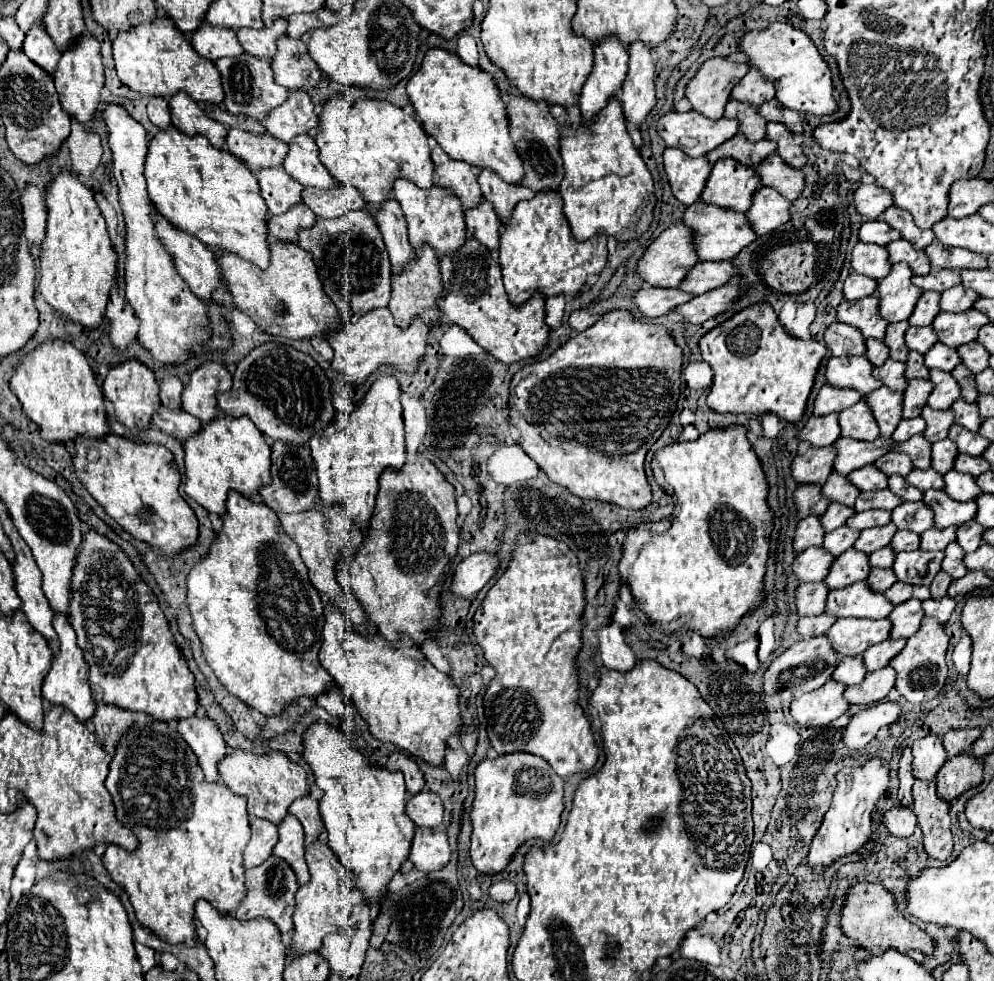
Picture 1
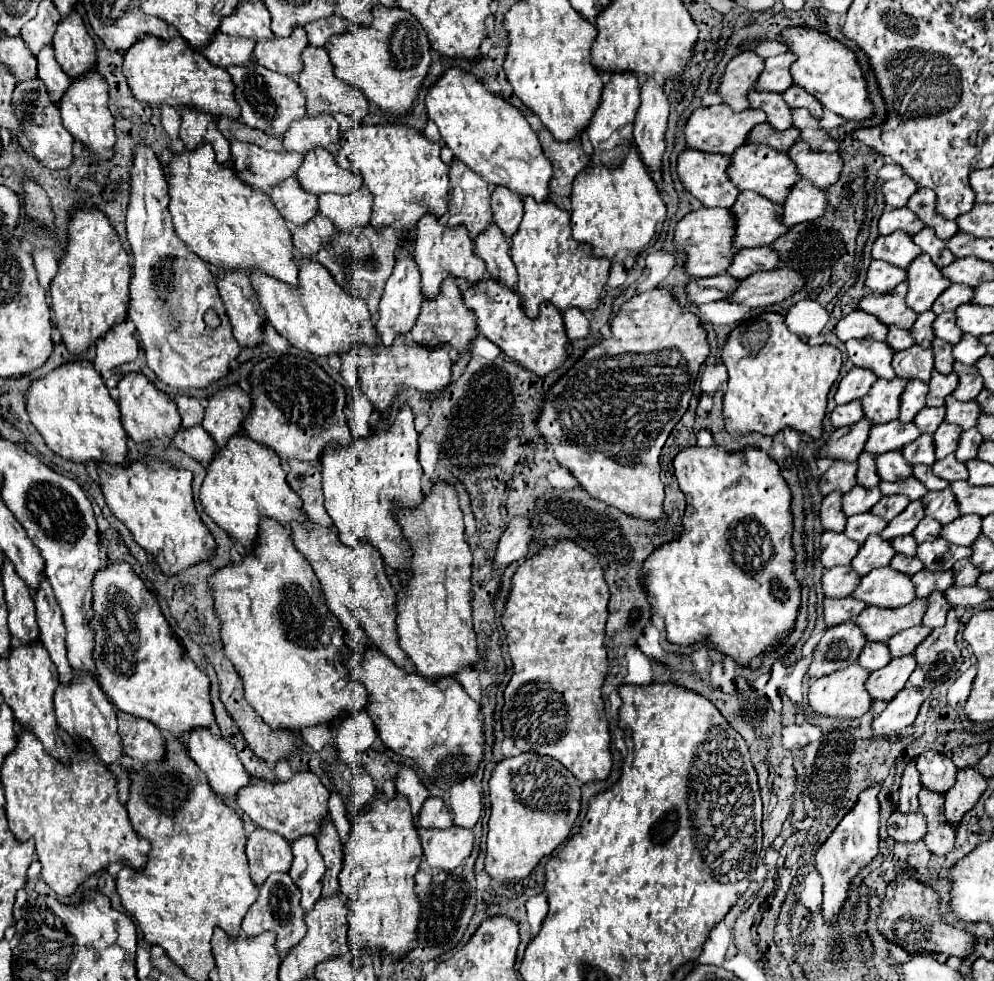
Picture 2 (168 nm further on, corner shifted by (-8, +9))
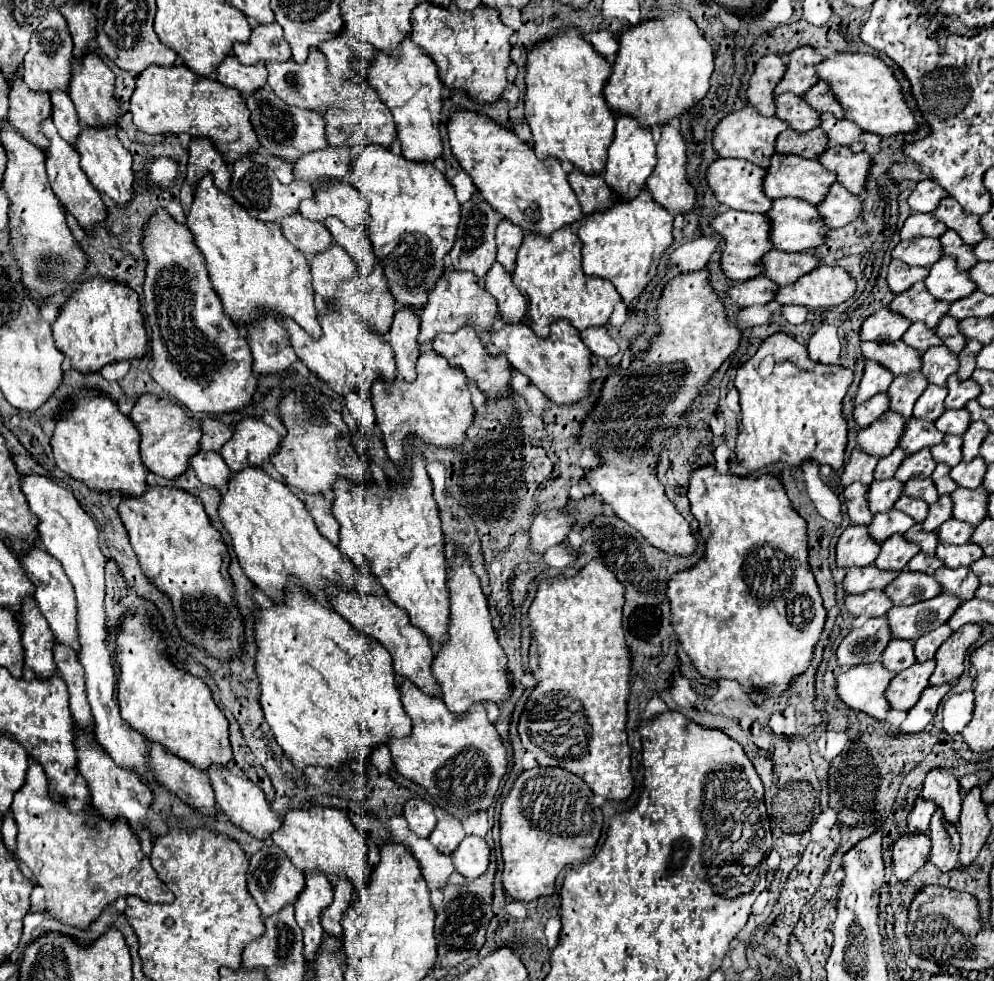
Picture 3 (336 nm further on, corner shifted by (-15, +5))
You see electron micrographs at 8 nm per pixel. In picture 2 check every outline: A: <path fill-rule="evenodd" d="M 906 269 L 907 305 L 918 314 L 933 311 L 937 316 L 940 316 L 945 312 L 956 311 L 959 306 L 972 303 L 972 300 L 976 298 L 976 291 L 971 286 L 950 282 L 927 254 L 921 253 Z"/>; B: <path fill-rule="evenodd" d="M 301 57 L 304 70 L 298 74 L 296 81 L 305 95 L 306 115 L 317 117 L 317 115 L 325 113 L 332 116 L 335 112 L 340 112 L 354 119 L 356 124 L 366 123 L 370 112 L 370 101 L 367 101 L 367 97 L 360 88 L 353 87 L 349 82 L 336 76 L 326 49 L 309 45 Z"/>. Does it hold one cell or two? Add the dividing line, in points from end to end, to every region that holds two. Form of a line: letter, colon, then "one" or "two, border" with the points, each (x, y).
A: two, border (952, 283), (932, 304), (932, 310)
B: one

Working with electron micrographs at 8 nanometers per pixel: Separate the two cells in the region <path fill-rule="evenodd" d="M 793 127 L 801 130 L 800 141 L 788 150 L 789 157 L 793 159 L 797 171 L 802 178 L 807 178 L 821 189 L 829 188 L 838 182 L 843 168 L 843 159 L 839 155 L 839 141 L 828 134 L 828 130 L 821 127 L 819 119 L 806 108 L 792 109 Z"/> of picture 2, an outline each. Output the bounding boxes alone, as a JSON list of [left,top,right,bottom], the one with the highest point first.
[[792,108,839,152],[788,141,843,189]]

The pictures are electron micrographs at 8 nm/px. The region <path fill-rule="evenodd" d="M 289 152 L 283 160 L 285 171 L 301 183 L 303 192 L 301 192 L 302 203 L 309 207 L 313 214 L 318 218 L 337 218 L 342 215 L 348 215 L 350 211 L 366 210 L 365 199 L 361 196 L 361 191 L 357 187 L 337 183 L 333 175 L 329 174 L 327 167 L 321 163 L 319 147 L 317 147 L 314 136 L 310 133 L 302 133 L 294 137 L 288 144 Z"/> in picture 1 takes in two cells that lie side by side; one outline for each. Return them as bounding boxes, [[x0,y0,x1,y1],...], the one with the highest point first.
[[283,133,336,189],[301,183,366,218]]

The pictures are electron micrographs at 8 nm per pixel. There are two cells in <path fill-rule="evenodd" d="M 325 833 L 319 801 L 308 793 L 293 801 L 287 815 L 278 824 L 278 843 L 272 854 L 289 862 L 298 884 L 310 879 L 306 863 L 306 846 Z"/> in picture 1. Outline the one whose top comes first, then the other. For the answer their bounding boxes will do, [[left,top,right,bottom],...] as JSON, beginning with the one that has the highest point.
[[288,793,325,846],[272,813,310,884]]

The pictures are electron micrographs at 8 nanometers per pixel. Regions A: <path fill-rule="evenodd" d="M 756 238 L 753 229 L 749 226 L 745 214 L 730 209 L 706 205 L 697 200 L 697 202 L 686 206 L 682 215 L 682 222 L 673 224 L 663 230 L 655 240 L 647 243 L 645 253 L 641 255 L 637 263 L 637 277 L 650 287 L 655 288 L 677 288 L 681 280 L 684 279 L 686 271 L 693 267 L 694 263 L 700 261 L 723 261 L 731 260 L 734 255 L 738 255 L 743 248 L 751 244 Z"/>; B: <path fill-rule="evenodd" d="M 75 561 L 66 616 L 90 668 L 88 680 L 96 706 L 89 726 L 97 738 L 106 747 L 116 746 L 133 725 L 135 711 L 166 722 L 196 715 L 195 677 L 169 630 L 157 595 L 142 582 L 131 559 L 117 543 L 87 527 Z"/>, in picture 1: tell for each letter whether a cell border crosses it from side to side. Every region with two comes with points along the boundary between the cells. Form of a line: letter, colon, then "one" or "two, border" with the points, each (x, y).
A: two, border (682, 221), (691, 232), (691, 245), (699, 259)
B: two, border (96, 703), (112, 703), (132, 711)

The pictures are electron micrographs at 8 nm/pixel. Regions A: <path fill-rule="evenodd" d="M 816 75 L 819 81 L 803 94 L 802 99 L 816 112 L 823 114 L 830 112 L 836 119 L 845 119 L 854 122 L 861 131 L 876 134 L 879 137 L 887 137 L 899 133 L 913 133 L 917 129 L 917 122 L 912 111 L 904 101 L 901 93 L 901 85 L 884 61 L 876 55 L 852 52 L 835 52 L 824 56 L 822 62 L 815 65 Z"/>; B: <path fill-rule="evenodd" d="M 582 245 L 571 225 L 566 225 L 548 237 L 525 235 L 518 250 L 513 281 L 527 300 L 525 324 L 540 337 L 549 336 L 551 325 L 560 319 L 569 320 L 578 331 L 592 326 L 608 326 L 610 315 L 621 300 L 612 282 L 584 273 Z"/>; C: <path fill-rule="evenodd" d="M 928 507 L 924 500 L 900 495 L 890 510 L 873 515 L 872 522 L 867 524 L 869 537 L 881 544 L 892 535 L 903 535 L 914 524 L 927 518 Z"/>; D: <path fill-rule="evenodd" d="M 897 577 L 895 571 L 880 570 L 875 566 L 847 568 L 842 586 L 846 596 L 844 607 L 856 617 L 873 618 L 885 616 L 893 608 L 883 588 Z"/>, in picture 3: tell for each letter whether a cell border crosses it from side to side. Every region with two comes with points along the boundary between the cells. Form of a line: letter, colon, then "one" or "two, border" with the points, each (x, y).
A: two, border (819, 80), (823, 80), (828, 85), (830, 92), (843, 112), (843, 118)
B: one
C: two, border (892, 507), (906, 513), (916, 523)
D: two, border (882, 589), (867, 589), (861, 593), (847, 594)

